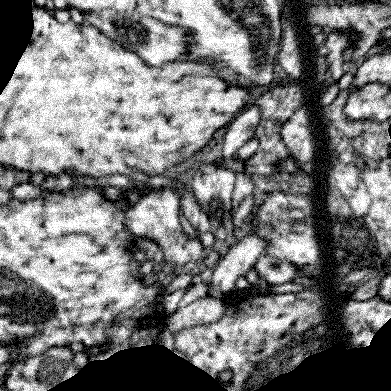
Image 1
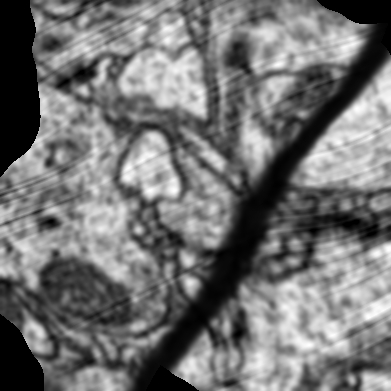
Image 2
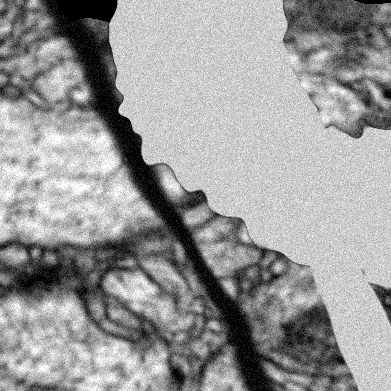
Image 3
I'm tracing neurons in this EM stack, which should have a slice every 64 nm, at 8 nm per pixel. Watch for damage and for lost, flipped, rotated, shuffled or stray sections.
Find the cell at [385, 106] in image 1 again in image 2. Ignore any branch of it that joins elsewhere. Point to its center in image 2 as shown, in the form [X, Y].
[65, 154]

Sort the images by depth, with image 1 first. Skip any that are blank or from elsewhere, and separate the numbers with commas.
1, 3, 2

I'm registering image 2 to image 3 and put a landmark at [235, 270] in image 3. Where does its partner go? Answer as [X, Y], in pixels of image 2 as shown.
[182, 234]

